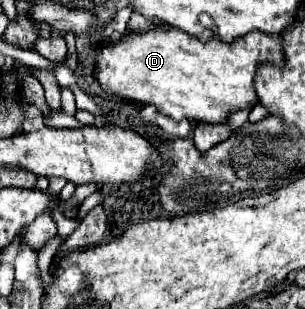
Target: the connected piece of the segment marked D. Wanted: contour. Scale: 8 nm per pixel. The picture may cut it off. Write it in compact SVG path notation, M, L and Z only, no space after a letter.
M160 28L144 34L126 34L124 38L112 40L104 44L96 58L96 78L106 88L108 94L118 94L122 98L152 104L162 114L168 114L174 120L194 120L194 122L210 122L220 124L228 122L228 114L244 108L252 108L258 98L254 90L254 74L260 64L284 64L284 50L276 36L264 34L260 30L248 32L246 36L236 38L234 42L220 42L220 38L210 38L208 42L200 42L190 34L184 34L176 28Z

